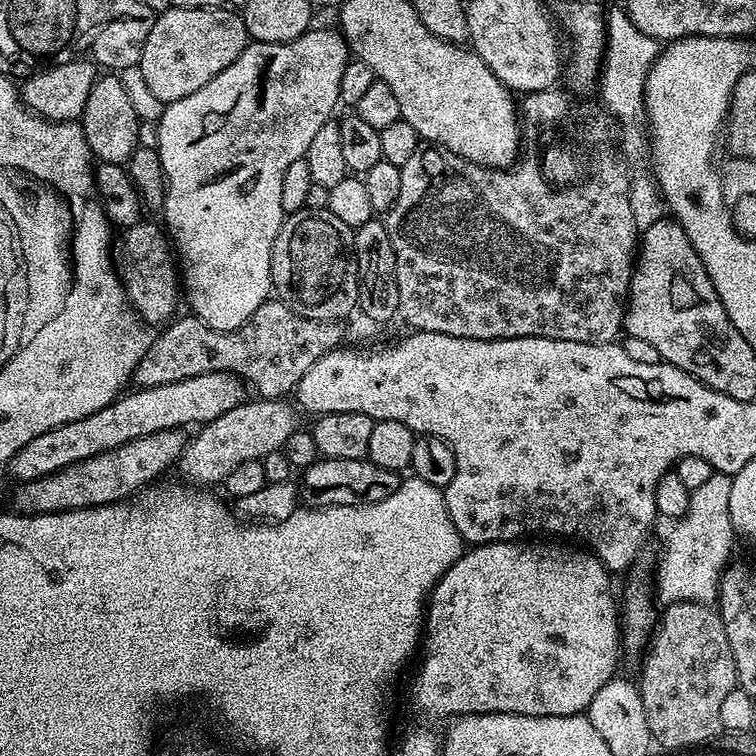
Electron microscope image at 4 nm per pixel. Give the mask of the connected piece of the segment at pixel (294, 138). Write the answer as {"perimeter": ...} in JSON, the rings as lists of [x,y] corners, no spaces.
{"perimeter":[[[315,28],[303,32],[298,38],[285,44],[249,43],[241,56],[230,66],[226,66],[222,74],[218,74],[218,78],[210,78],[210,82],[206,82],[202,90],[194,90],[194,94],[167,105],[164,113],[158,117],[158,142],[155,149],[160,153],[162,170],[168,179],[168,193],[162,209],[162,217],[164,216],[165,220],[163,223],[170,233],[170,240],[174,245],[179,267],[182,269],[182,288],[186,293],[186,300],[188,296],[189,306],[192,307],[189,308],[191,315],[206,322],[206,326],[214,330],[229,332],[242,326],[250,318],[250,314],[254,314],[254,310],[258,310],[258,306],[262,306],[264,301],[269,299],[273,291],[272,247],[286,215],[282,210],[282,174],[286,174],[290,162],[298,162],[307,157],[314,134],[318,134],[318,130],[322,130],[322,126],[333,119],[332,111],[340,104],[338,82],[342,82],[342,70],[346,70],[350,59],[348,44],[339,31]]]}

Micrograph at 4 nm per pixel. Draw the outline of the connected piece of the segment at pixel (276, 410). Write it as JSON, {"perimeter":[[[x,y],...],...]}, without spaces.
{"perimeter":[[[252,398],[243,404],[234,406],[234,410],[226,410],[226,414],[222,414],[222,418],[214,418],[208,424],[203,425],[197,431],[200,433],[193,440],[191,437],[184,445],[184,453],[182,453],[178,461],[178,469],[180,468],[181,474],[186,479],[193,480],[196,483],[193,485],[196,486],[208,486],[204,484],[219,485],[228,477],[230,470],[235,470],[236,467],[242,466],[242,462],[261,461],[266,454],[281,451],[286,438],[290,438],[290,434],[298,431],[298,424],[296,424],[297,409],[291,403],[288,405],[288,402],[284,398],[278,400]]]}

